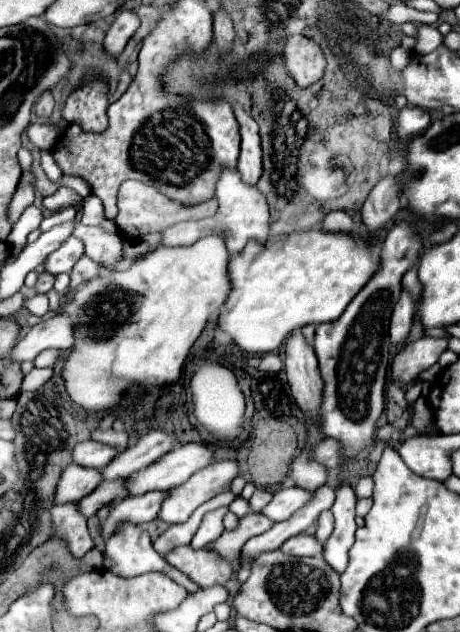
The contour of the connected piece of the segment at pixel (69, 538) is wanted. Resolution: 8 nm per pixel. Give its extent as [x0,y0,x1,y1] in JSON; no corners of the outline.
[51,501,95,557]

